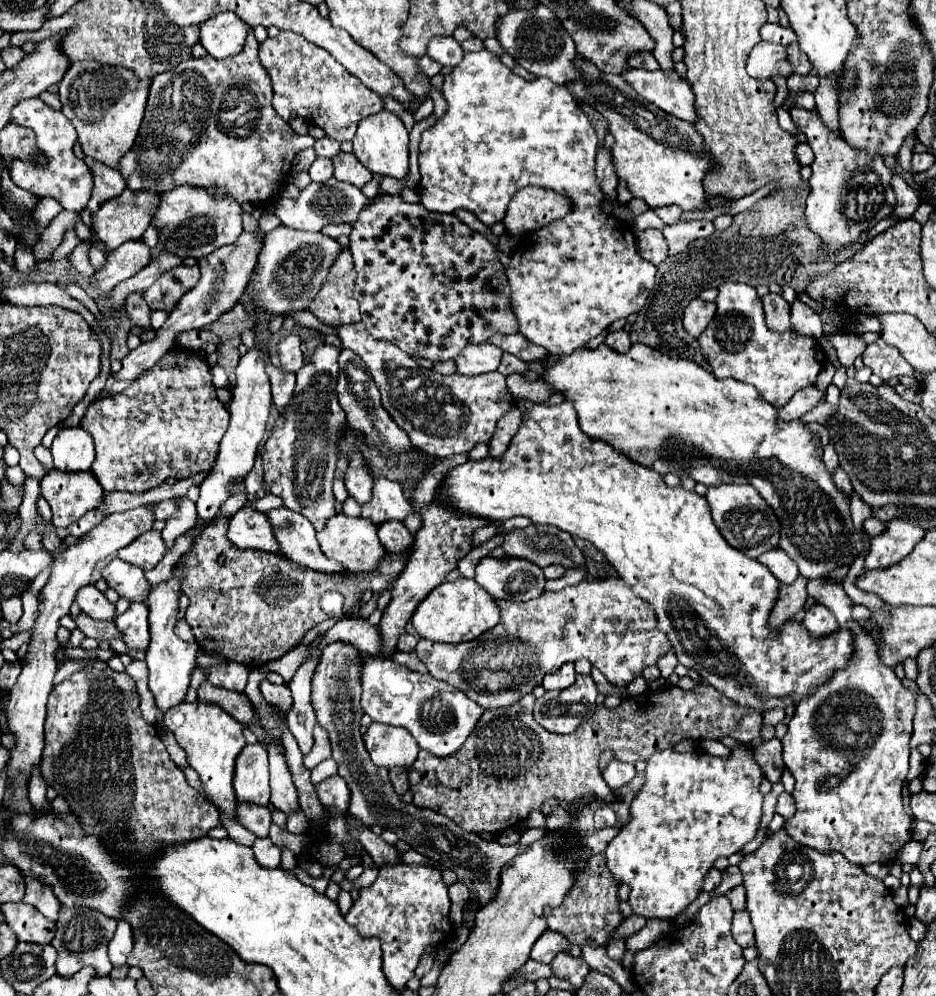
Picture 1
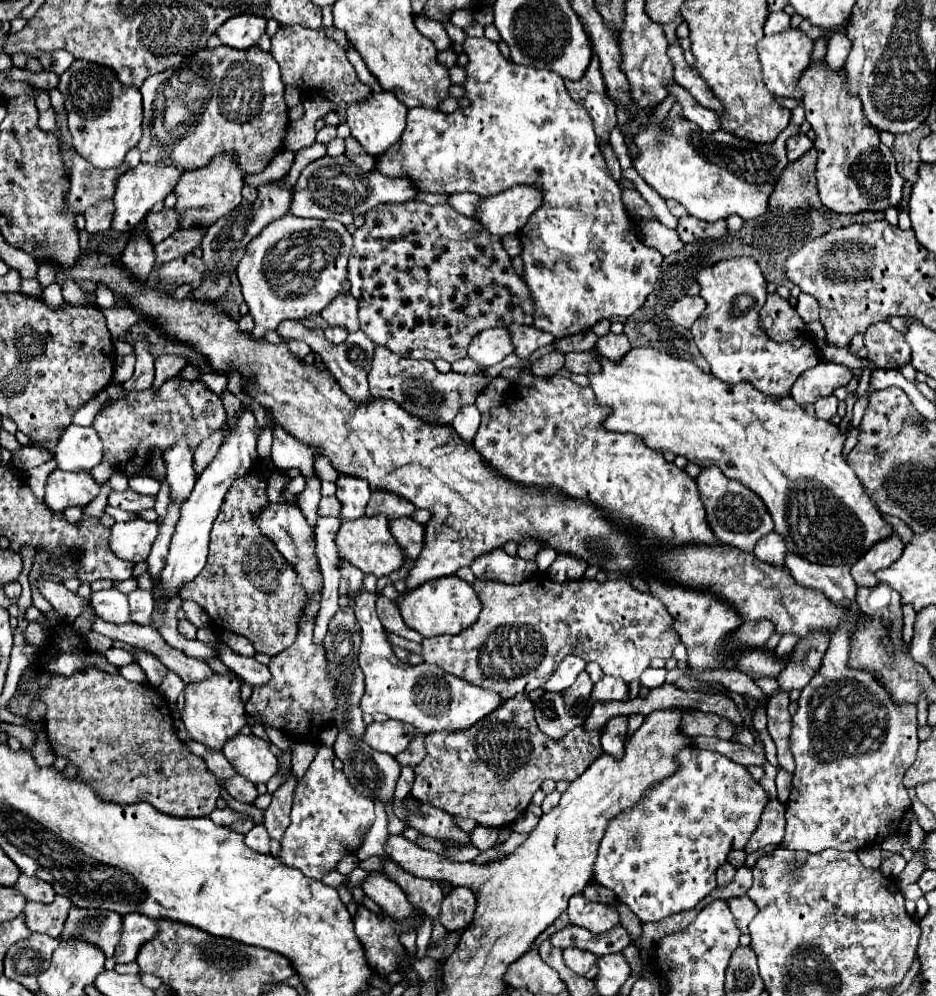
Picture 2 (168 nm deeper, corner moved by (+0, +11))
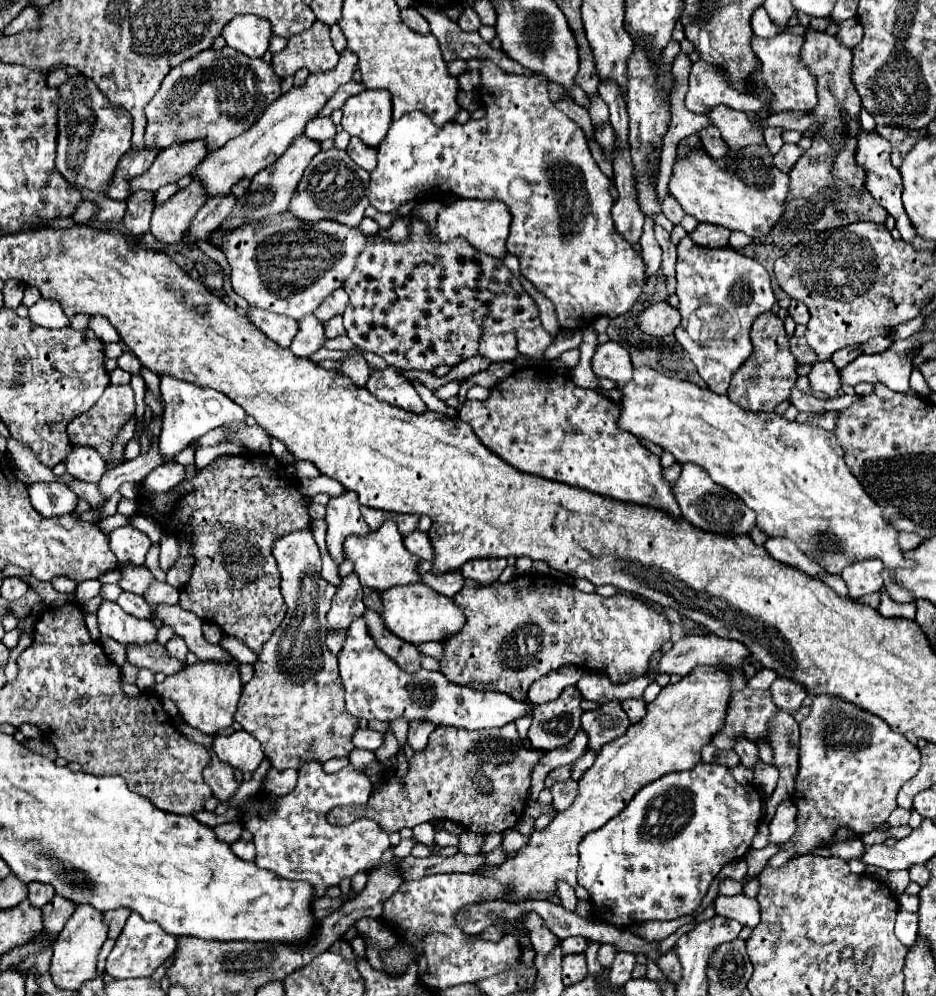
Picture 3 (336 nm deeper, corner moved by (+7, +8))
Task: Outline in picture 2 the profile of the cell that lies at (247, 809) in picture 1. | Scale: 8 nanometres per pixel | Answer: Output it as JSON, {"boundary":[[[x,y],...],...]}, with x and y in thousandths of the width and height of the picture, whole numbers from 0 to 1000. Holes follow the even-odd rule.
{"boundary":[[[249,779],[240,785],[240,793],[245,795],[245,799],[249,799],[251,803],[255,805],[262,805],[262,807],[270,807],[272,801],[277,799],[275,791],[270,789],[270,785],[257,781],[257,779]]]}

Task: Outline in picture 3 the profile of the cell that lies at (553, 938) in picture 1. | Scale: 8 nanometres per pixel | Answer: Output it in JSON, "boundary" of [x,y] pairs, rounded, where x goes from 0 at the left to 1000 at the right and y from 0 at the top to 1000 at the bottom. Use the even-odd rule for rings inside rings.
{"boundary":[[[607,941],[607,943],[600,945],[603,959],[607,959],[607,957],[624,957],[626,949],[628,949],[628,945],[624,941]]]}

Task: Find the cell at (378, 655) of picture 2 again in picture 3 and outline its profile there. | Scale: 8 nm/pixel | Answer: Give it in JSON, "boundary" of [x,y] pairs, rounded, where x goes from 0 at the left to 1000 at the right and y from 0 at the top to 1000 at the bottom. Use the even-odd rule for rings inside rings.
{"boundary":[[[382,619],[374,630],[365,654],[361,656],[363,680],[370,692],[370,712],[382,722],[419,724],[434,720],[436,724],[453,722],[466,728],[485,728],[502,734],[536,730],[562,720],[571,714],[564,704],[549,704],[534,694],[511,694],[494,688],[483,688],[472,676],[449,672],[444,678],[429,674],[412,656],[408,656],[391,634],[389,619]]]}

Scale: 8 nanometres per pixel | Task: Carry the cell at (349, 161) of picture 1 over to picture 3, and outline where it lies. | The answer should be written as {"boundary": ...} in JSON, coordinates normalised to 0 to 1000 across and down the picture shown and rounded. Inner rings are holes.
{"boundary":[[[376,138],[374,140],[374,146],[372,146],[372,156],[391,172],[397,172],[402,168],[402,150],[395,150],[389,142],[382,142],[382,138]]]}

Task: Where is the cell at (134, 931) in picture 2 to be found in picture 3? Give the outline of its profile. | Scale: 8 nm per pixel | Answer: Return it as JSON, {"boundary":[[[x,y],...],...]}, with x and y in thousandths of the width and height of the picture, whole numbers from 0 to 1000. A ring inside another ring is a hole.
{"boundary":[[[141,917],[113,963],[113,977],[122,983],[160,981],[188,955],[188,949],[188,941],[182,941],[182,937],[177,937],[171,929],[165,929],[165,925],[154,925],[147,917]]]}

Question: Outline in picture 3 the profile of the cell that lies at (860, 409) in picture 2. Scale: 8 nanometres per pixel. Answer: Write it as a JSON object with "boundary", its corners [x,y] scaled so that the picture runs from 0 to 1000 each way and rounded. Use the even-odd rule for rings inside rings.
{"boundary":[[[694,368],[677,370],[675,383],[662,389],[667,395],[662,431],[692,441],[716,453],[724,465],[744,465],[767,487],[786,495],[801,511],[808,513],[808,529],[821,539],[842,539],[870,565],[878,567],[882,575],[900,575],[902,569],[921,561],[940,561],[947,571],[972,569],[962,547],[959,533],[942,519],[940,507],[921,491],[919,483],[902,465],[900,449],[893,447],[889,433],[868,429],[863,425],[840,423],[835,417],[823,415],[821,421],[810,421],[784,407],[778,397],[765,397],[759,391],[748,391],[737,383],[716,381]]]}

